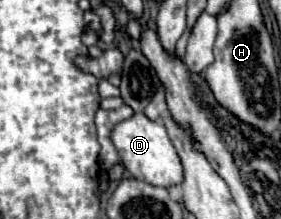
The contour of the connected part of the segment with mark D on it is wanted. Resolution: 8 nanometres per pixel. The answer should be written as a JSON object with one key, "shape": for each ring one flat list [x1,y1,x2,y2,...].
{"shape":[[133,113,133,117,117,123,111,131,111,141,125,165,125,169,139,181,157,185,157,187,169,187,177,185,183,179,183,167,179,161,179,155,165,131,165,127,159,121,151,121,143,113]]}

